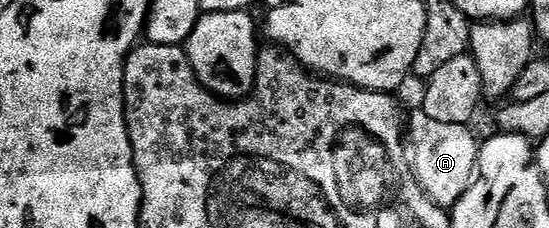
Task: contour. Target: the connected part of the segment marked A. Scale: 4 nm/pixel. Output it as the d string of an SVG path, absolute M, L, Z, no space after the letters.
M415 113L408 119L408 155L414 176L427 199L436 206L452 209L460 197L470 188L478 166L480 139L470 132L465 123L444 125L442 121L432 121L426 115Z

